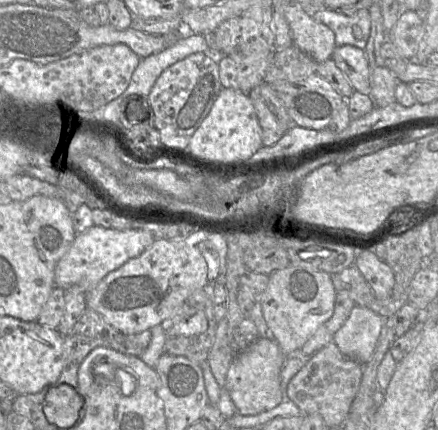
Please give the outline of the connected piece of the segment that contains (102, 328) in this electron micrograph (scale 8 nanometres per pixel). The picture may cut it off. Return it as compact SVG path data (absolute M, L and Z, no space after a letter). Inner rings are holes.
M86 307L71 332L64 336L64 364L56 383L69 384L76 389L79 367L86 356L95 348L106 347L126 355L140 356L148 347L150 339L150 330L137 334L124 334L112 327L98 312Z

